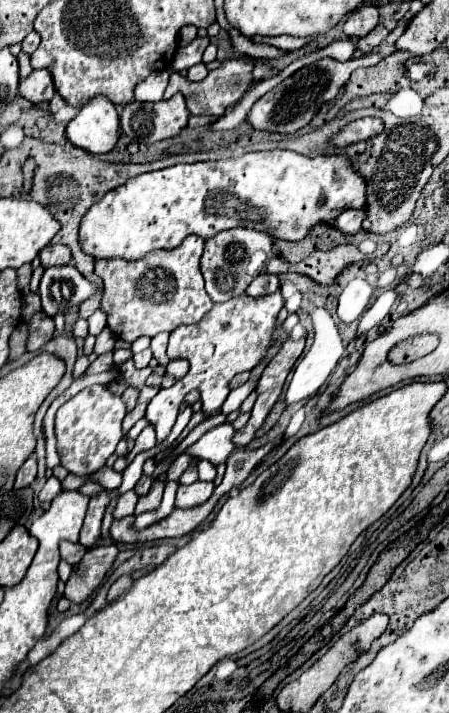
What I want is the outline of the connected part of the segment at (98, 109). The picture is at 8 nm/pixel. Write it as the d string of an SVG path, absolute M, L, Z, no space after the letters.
M103 95L83 105L73 121L67 125L67 139L89 153L109 153L121 135L119 115L115 105Z

